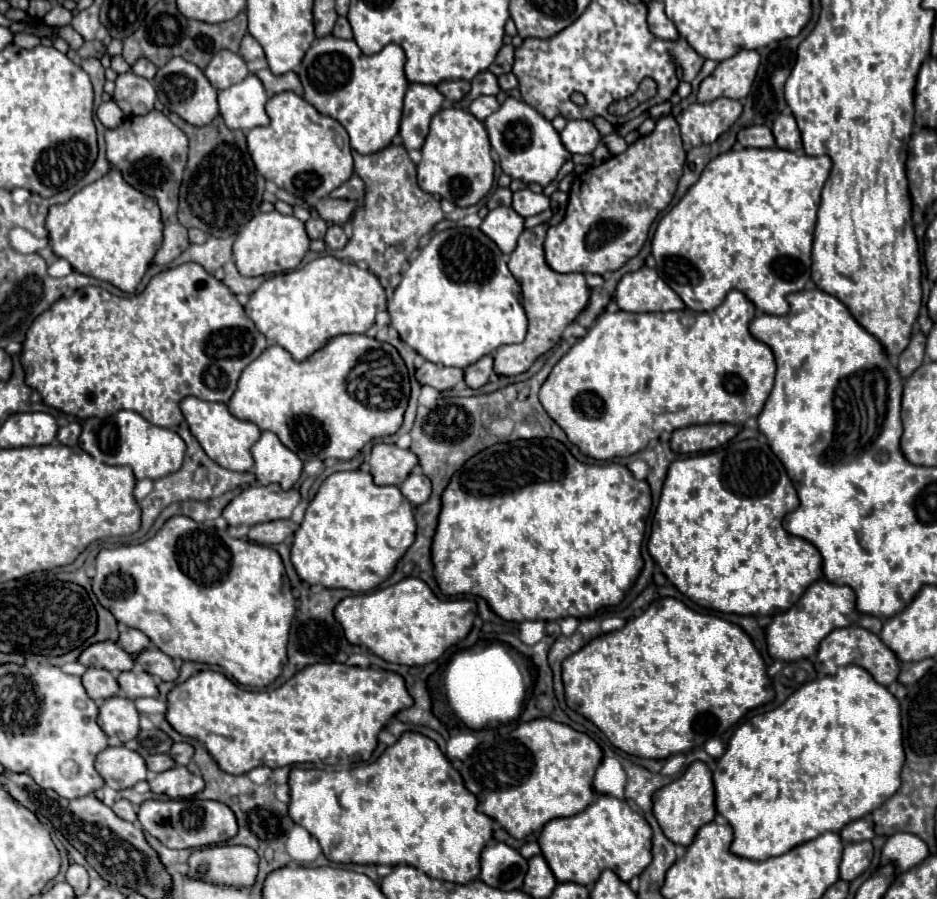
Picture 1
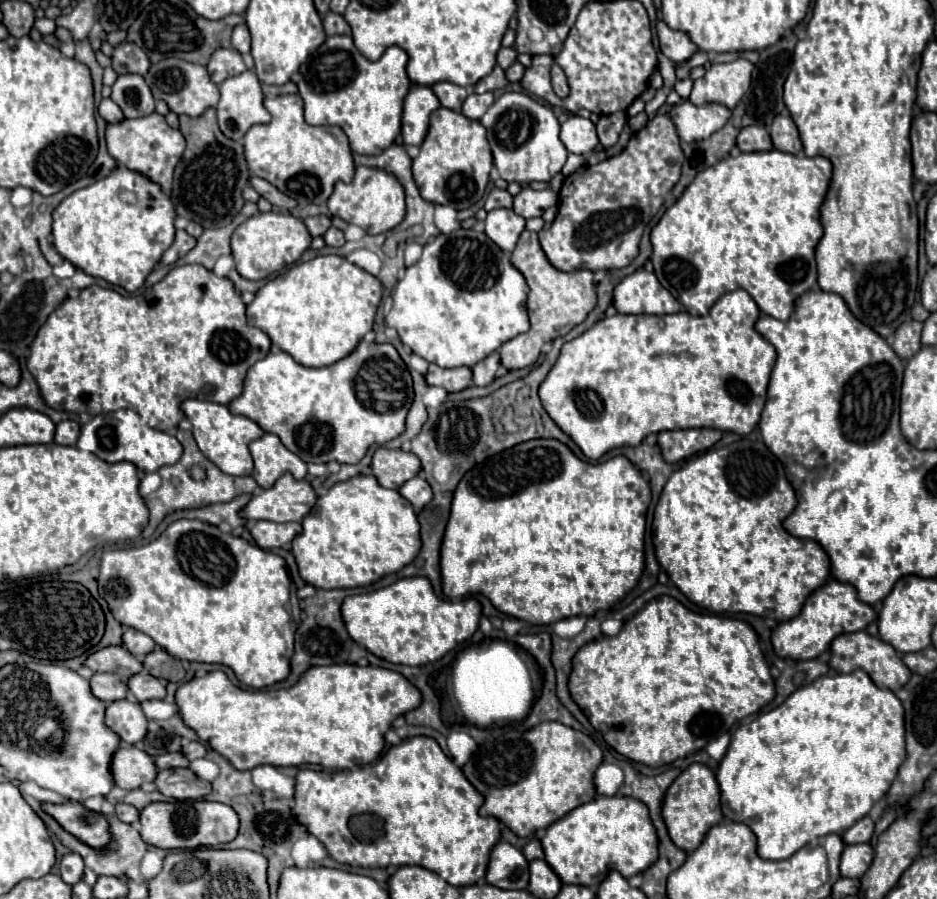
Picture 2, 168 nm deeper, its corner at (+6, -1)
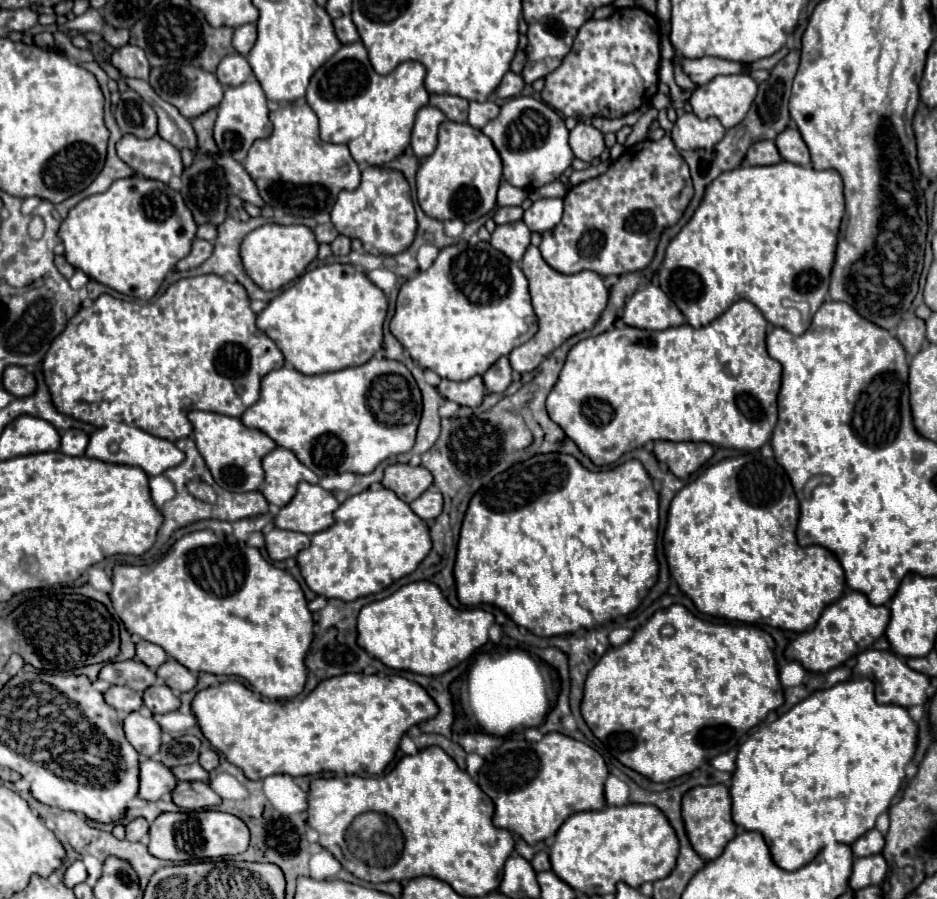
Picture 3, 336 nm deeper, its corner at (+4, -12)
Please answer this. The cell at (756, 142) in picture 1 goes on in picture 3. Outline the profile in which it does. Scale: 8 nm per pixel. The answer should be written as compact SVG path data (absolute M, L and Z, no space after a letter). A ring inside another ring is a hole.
M762 140L750 146L746 154L746 162L752 166L764 166L764 164L778 164L782 162L782 156L772 140Z

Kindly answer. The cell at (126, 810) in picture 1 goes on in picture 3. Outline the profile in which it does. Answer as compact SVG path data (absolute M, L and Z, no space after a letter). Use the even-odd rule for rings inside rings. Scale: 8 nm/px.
M136 818L130 824L126 824L126 838L132 842L140 842L150 830L150 824L144 818Z

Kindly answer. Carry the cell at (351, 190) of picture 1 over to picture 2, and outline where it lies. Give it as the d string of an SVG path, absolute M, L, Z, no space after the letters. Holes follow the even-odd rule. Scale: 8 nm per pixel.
M356 167L356 175L350 183L336 183L334 193L328 199L328 209L334 217L340 217L348 223L354 223L366 233L384 233L396 227L404 219L404 189L402 185L388 173L370 169L370 167Z

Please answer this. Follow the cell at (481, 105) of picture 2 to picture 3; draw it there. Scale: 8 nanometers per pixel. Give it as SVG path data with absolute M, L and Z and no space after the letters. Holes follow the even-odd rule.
M486 100L486 102L470 102L470 116L468 116L468 124L472 124L474 128L482 128L484 124L488 124L492 118L496 118L500 114L498 104Z

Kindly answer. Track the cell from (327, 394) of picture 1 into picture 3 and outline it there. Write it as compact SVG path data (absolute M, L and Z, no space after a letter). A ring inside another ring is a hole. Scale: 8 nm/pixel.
M372 358L362 366L306 376L292 366L272 370L262 378L260 400L242 414L242 424L268 434L278 446L292 450L298 460L320 478L330 474L370 474L390 456L408 452L416 442L416 428L422 414L422 398L416 380L398 360Z

